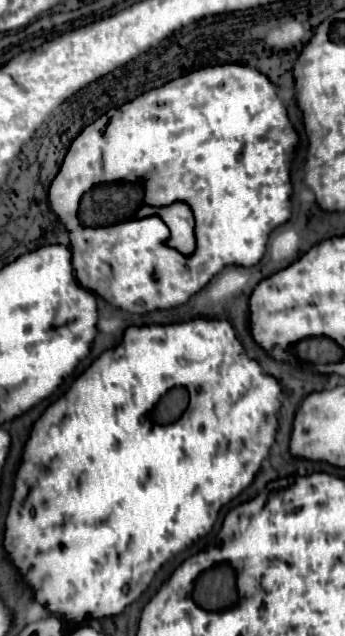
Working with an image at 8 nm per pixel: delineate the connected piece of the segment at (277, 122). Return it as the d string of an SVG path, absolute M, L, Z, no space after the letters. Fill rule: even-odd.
M223 64L195 70L111 110L111 114L103 118L103 130L95 122L73 140L61 170L49 188L51 210L69 230L69 246L73 248L73 266L79 284L117 308L145 314L185 304L189 296L199 292L225 266L255 266L265 252L271 230L285 224L291 216L291 160L297 146L299 136L287 116L285 104L277 96L275 84L253 66ZM115 180L143 180L145 202L151 206L169 206L173 202L189 204L195 216L193 254L185 256L167 246L169 228L159 216L147 216L141 218L141 222L121 222L107 228L81 226L77 218L81 196L99 182Z

